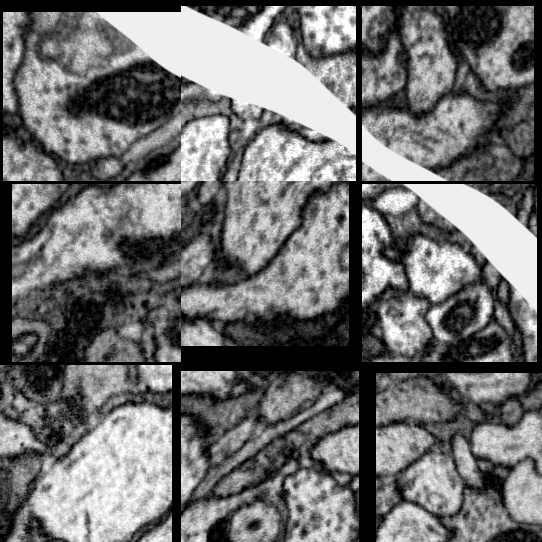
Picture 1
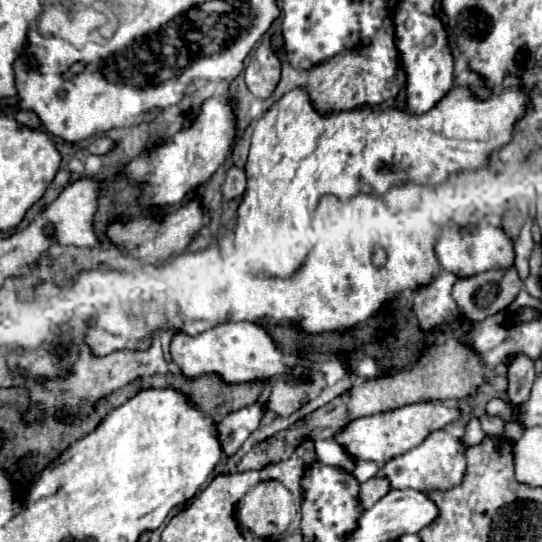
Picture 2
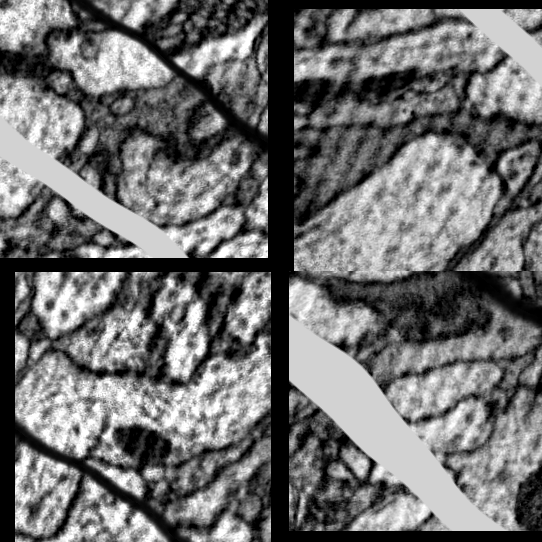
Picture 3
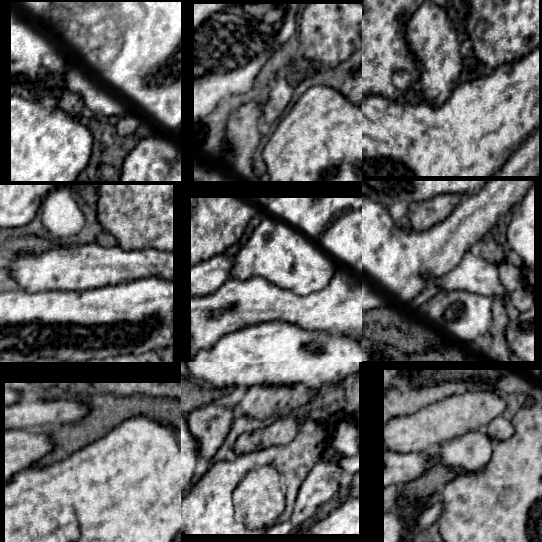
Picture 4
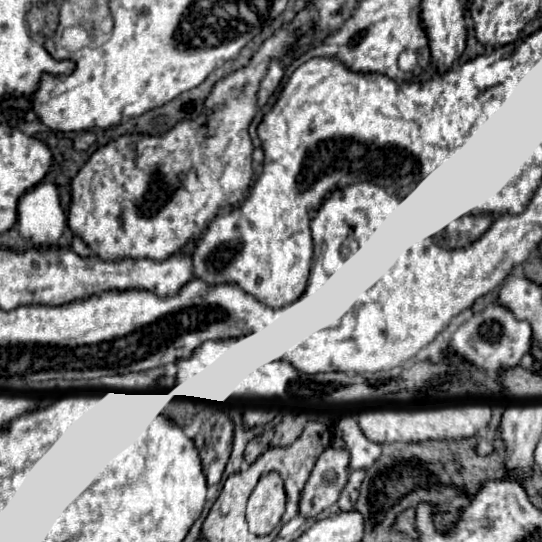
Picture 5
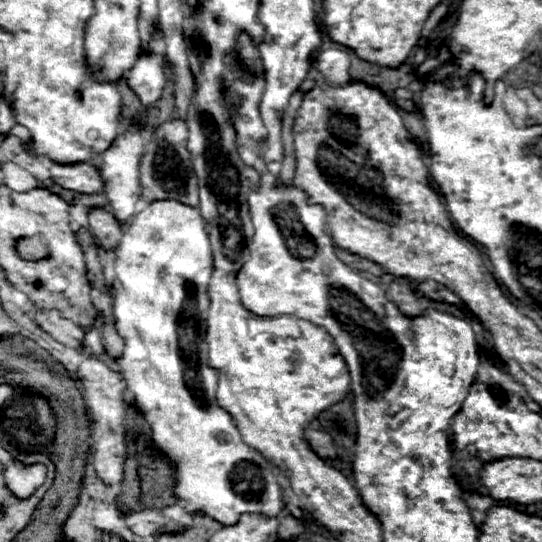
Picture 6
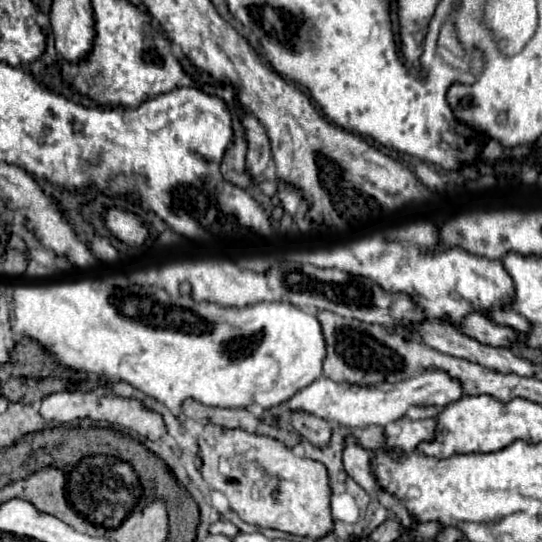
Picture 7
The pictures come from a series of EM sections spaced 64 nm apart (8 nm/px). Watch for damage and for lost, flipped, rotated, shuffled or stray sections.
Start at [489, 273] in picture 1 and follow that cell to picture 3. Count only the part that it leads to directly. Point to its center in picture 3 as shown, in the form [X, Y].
[527, 279]

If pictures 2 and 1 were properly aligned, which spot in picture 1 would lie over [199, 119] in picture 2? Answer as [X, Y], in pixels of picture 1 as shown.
[186, 144]

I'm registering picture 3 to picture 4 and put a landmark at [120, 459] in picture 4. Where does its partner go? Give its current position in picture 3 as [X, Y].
[400, 186]

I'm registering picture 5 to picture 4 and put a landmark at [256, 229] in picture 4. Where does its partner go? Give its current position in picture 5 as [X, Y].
[225, 221]

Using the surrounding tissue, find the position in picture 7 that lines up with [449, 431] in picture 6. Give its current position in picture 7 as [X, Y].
[123, 109]

